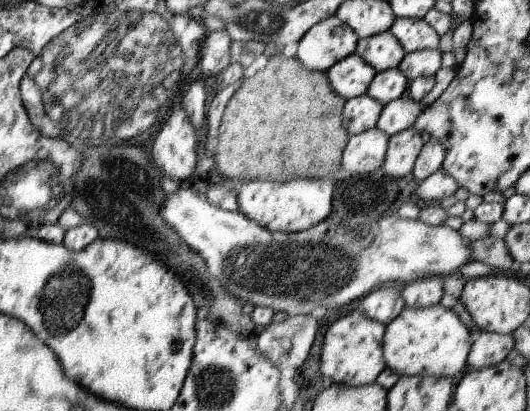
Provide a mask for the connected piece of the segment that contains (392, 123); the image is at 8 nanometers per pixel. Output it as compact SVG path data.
M406 91L402 97L387 103L380 112L377 128L390 138L409 127L413 127L414 121L424 111L424 105L414 101Z

